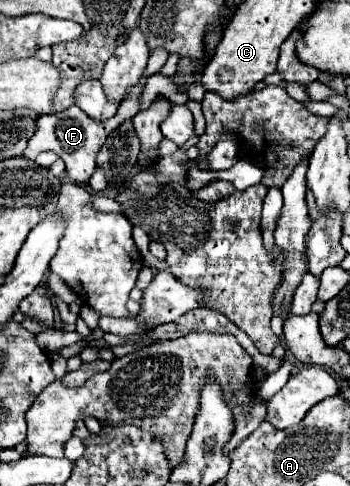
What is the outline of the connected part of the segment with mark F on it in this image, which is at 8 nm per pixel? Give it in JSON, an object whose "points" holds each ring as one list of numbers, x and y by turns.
{"points":[[143,75,139,79,139,83,133,87,135,91,131,91,129,99,125,99,119,106,117,113,113,119,109,121,93,121,93,117,89,119,89,115,85,111,81,111,77,105,71,105,69,109,65,111,59,111,59,113,53,113,53,115,41,115,39,117,39,129,35,131,35,135,29,139,25,151,21,153,21,157,25,159,35,159,37,153,41,151,55,151,63,161,65,161,65,167,67,167,67,175,71,181,75,183,87,183,89,177,93,175,93,169,95,169,95,157,97,157,97,151,101,149,101,145,105,143,107,135,117,129,125,119,131,119,137,111,139,111,139,105,141,105,141,93,145,89,145,81,147,77]]}

